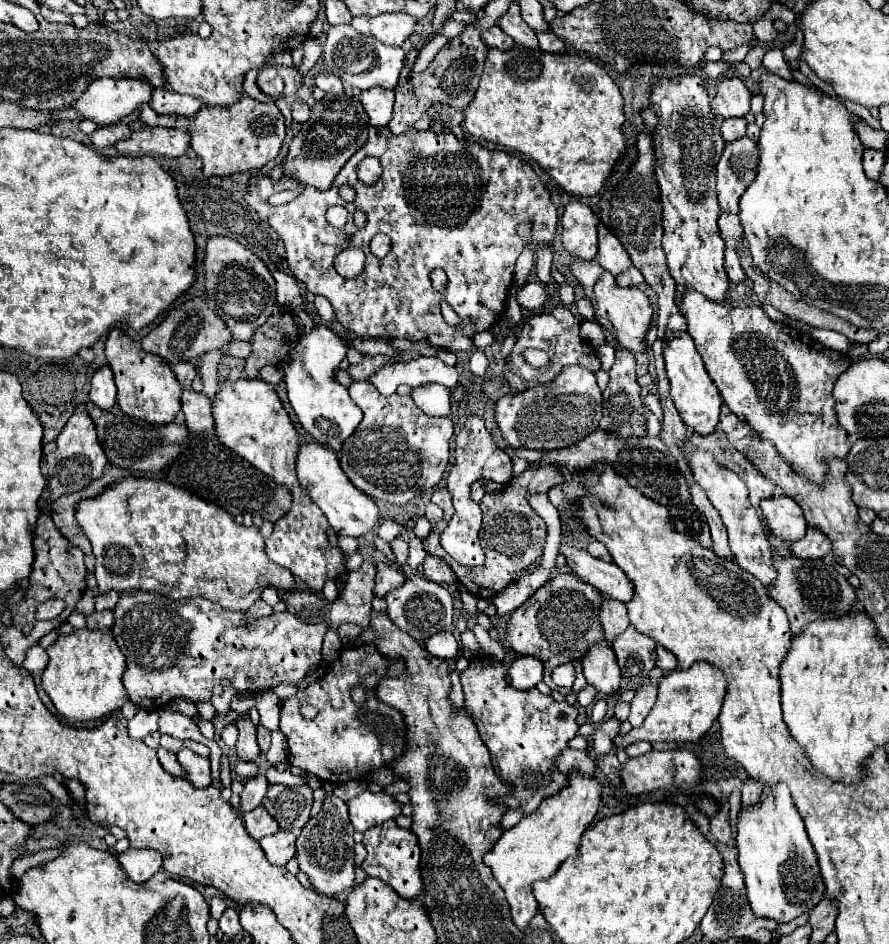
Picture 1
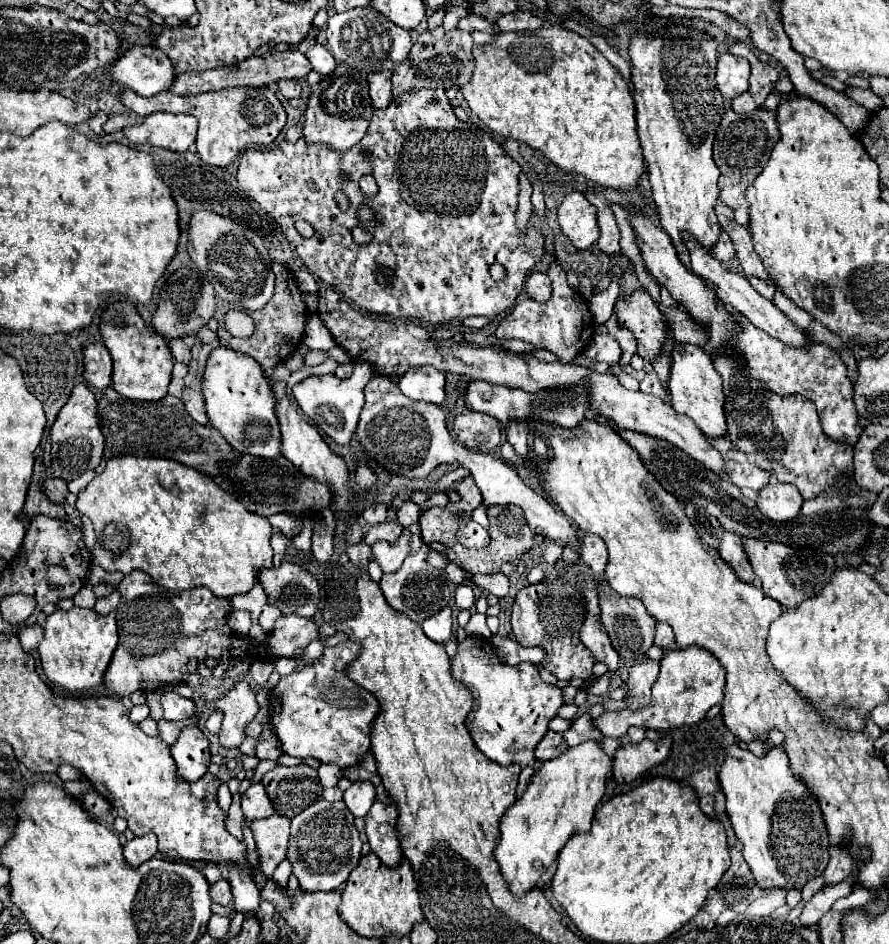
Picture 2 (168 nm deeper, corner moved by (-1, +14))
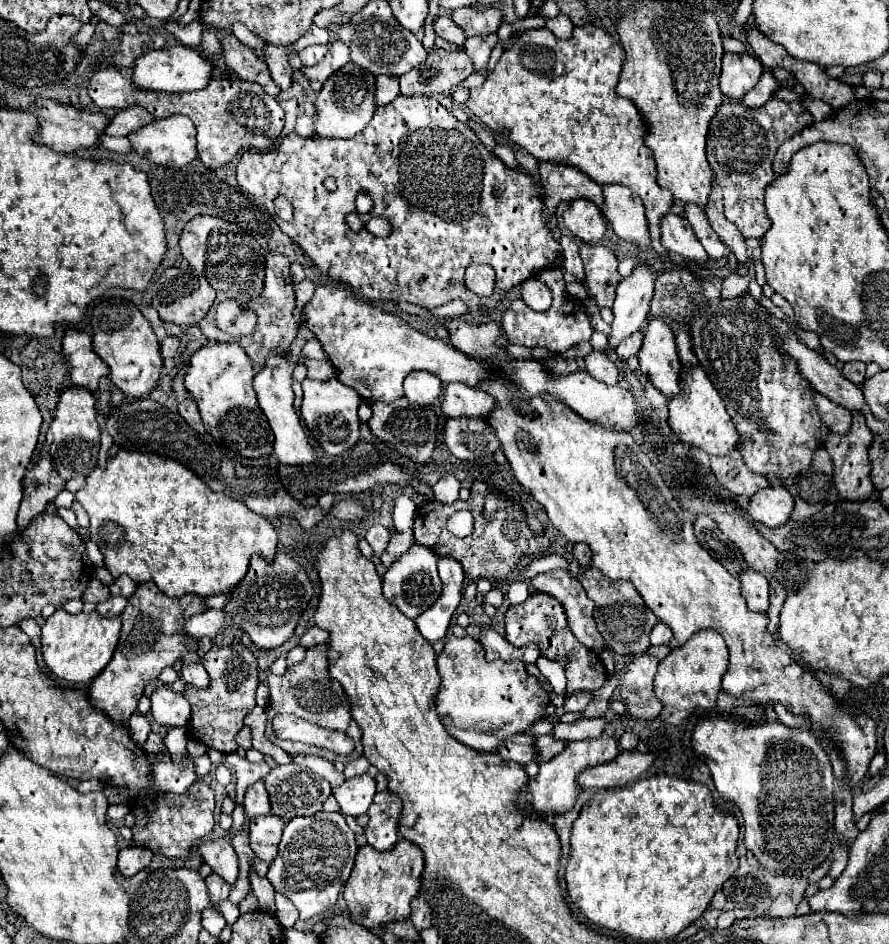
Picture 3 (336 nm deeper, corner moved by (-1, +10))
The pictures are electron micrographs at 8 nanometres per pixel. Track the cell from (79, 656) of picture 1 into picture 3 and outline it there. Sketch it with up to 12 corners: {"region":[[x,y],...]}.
{"region":[[56,609],[42,627],[50,673],[88,685],[112,659],[120,617]]}

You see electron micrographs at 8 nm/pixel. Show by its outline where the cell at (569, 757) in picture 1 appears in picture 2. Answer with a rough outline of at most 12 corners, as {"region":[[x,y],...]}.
{"region":[[548,731],[536,745],[536,761],[566,751],[560,733]]}

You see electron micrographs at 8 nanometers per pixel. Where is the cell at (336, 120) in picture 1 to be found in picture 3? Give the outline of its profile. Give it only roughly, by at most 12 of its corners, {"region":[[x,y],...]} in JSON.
{"region":[[348,63],[316,95],[316,137],[350,139],[374,115],[376,77]]}

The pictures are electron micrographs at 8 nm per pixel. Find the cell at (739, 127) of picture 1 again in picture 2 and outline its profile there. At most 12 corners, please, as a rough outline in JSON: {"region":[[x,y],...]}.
{"region":[[742,93],[732,99],[736,113],[754,111],[758,105],[750,93]]}

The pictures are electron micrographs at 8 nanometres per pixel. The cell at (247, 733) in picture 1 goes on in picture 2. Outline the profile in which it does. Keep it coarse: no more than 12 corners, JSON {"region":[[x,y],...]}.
{"region":[[248,681],[232,683],[214,701],[224,713],[220,745],[238,747],[258,713]]}

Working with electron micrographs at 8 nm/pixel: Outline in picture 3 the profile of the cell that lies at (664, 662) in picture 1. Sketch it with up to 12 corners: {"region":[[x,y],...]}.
{"region":[[656,623],[650,633],[652,645],[670,645],[672,631]]}

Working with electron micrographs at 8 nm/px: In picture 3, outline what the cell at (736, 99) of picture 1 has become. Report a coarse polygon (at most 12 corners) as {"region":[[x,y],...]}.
{"region":[[724,53],[720,91],[740,101],[758,83],[754,55]]}

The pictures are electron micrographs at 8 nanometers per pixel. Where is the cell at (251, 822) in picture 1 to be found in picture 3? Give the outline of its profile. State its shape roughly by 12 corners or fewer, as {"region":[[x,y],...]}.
{"region":[[262,781],[246,789],[248,817],[270,813]]}

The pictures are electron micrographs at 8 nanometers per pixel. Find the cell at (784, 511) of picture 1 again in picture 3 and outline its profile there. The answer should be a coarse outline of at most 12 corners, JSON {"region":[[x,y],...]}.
{"region":[[784,487],[760,489],[748,515],[768,527],[790,519],[794,497]]}

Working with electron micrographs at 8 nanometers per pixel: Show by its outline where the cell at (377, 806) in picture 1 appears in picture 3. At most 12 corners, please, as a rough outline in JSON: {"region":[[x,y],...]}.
{"region":[[370,775],[346,779],[332,789],[342,815],[368,811],[376,781]]}

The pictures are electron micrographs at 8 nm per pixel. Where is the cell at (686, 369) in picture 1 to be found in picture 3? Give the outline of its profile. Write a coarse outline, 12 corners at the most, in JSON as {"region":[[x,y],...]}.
{"region":[[682,365],[668,423],[682,443],[728,455],[736,427],[702,365]]}

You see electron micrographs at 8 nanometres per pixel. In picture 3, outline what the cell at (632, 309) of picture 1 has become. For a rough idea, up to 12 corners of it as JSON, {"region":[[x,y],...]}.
{"region":[[654,317],[642,329],[640,371],[656,389],[678,393],[674,333]]}

